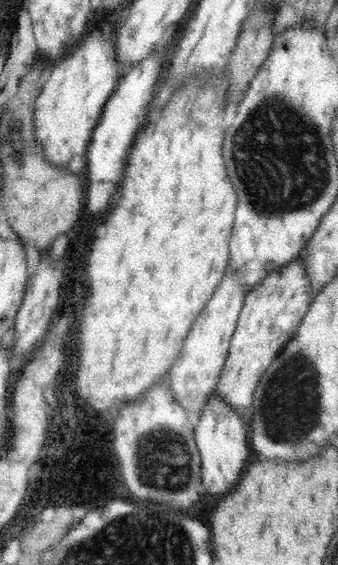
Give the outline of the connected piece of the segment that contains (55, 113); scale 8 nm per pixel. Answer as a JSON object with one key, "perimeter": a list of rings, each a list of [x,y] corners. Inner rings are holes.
{"perimeter":[[[93,29],[85,32],[81,43],[51,68],[51,75],[40,89],[33,112],[33,133],[51,167],[69,170],[73,155],[85,157],[103,107],[118,82],[118,63],[115,41],[111,41],[107,35],[103,37],[98,29]]]}

